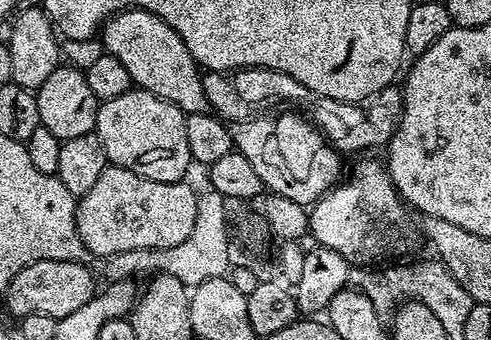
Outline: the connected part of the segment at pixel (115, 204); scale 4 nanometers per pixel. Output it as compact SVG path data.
M107 165L104 173L100 173L96 180L96 185L92 185L92 189L88 189L88 193L84 193L77 200L76 233L80 233L80 241L84 241L87 252L91 256L99 257L128 253L132 249L159 251L172 245L180 245L180 241L186 240L188 233L192 233L192 225L196 225L196 201L199 192L193 191L188 184L186 181L152 181L123 167Z

